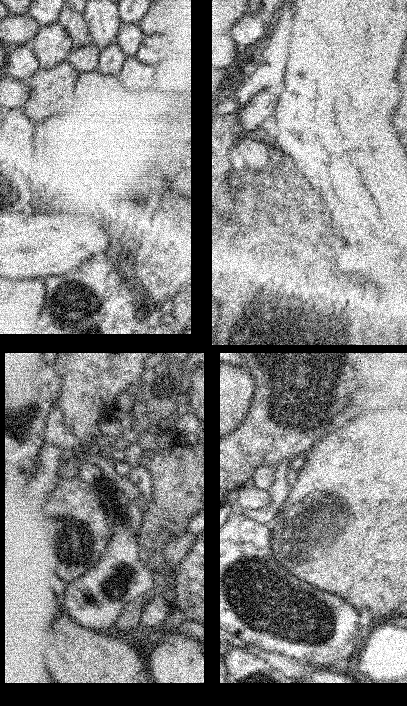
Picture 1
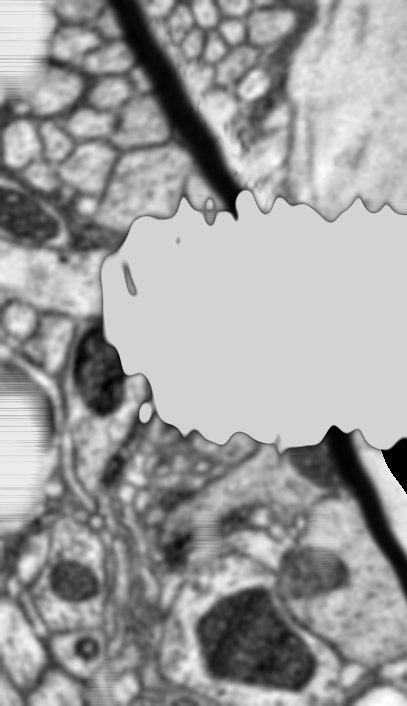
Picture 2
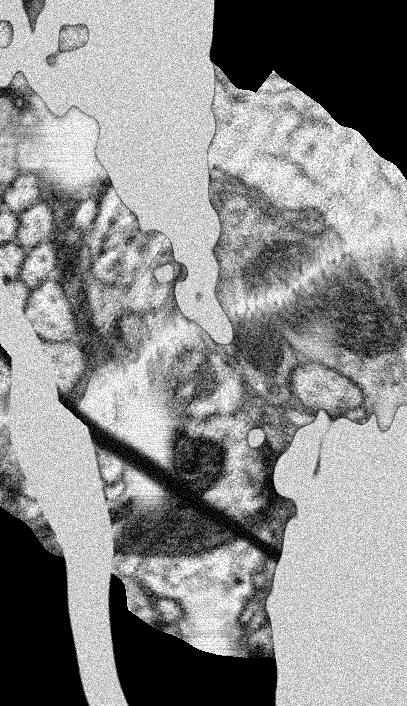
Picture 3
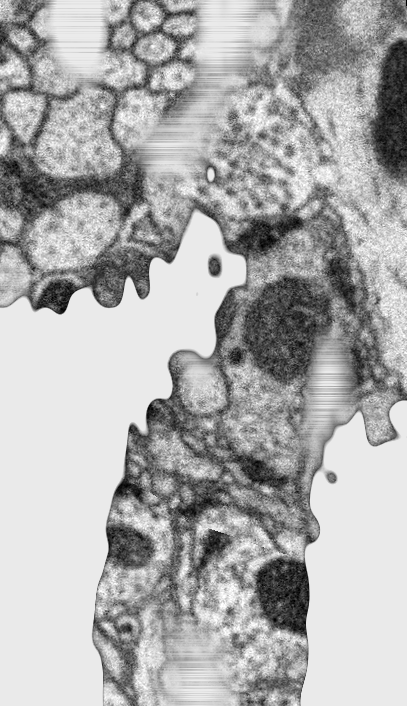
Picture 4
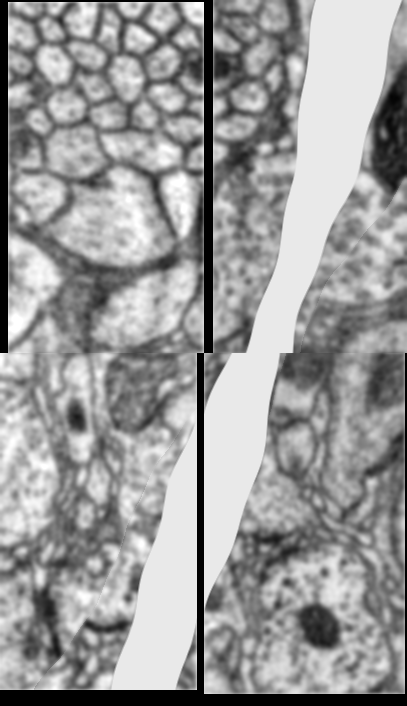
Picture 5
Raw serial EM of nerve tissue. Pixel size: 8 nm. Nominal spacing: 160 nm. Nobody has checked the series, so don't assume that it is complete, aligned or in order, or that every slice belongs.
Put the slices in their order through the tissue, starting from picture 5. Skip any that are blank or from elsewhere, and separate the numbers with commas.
5, 4, 3, 2, 1

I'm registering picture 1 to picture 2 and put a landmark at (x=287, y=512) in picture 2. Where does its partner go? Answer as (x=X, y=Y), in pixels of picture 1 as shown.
(x=292, y=470)

